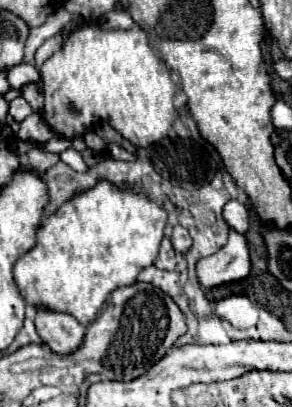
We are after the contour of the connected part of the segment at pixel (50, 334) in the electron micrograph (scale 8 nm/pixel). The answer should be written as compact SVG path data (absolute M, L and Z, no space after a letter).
M36 307L36 317L34 325L38 335L46 345L52 347L62 347L66 353L72 353L80 347L86 327L76 321L70 313L60 313L60 311L50 311L44 307Z

